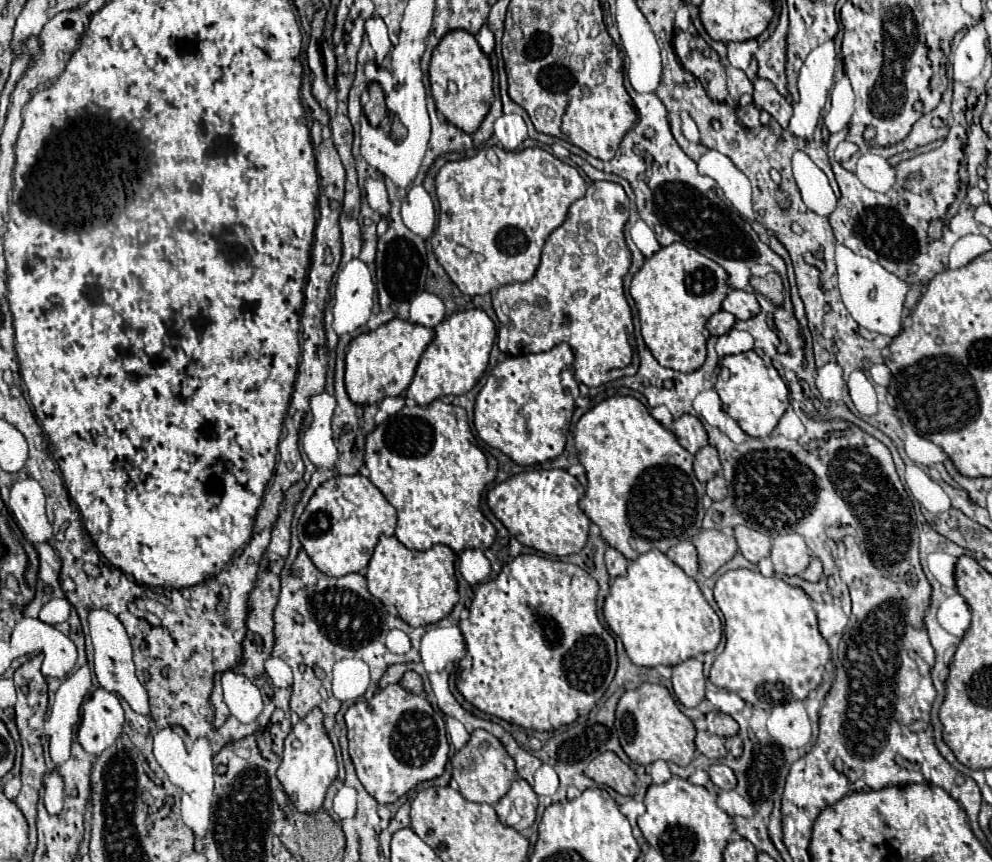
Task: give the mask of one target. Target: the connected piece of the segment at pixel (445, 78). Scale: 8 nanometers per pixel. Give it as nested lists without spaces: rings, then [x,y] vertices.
[[[451,31],[441,39],[441,43],[433,49],[429,81],[437,111],[461,131],[465,133],[477,131],[477,127],[489,113],[493,101],[493,71],[489,57],[481,51],[471,33]]]

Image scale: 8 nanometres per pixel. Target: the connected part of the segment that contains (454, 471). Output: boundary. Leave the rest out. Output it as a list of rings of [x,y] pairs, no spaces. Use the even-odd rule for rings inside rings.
[[[441,399],[433,401],[429,407],[419,407],[419,405],[405,405],[399,413],[391,415],[387,421],[383,421],[381,425],[377,425],[365,439],[365,465],[369,469],[369,479],[373,481],[373,485],[385,495],[385,499],[397,509],[397,531],[395,531],[395,537],[407,547],[407,549],[415,549],[415,551],[425,551],[425,549],[431,549],[433,545],[437,543],[443,543],[447,547],[451,547],[455,553],[461,553],[465,549],[487,549],[493,545],[495,541],[495,527],[493,523],[483,515],[481,511],[481,493],[485,489],[487,483],[491,483],[495,479],[495,469],[489,469],[489,463],[487,463],[487,457],[483,455],[483,451],[477,447],[477,441],[471,433],[471,427],[469,427],[469,421],[467,421],[467,413],[463,407],[457,407],[457,405],[449,405],[449,403],[443,403]]]

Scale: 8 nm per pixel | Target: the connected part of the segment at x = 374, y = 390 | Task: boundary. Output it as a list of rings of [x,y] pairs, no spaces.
[[[393,317],[389,323],[381,325],[375,331],[361,333],[349,343],[347,349],[347,369],[345,369],[345,385],[347,393],[353,403],[359,405],[371,405],[379,403],[383,397],[397,397],[401,395],[413,375],[415,367],[419,363],[421,353],[433,339],[433,329],[421,327],[411,321],[403,321],[399,317]]]

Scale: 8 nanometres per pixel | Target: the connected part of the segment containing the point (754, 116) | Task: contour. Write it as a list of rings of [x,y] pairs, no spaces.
[[[751,103],[747,107],[737,107],[737,117],[741,117],[741,123],[747,127],[747,129],[753,129],[753,127],[759,127],[759,109]]]

